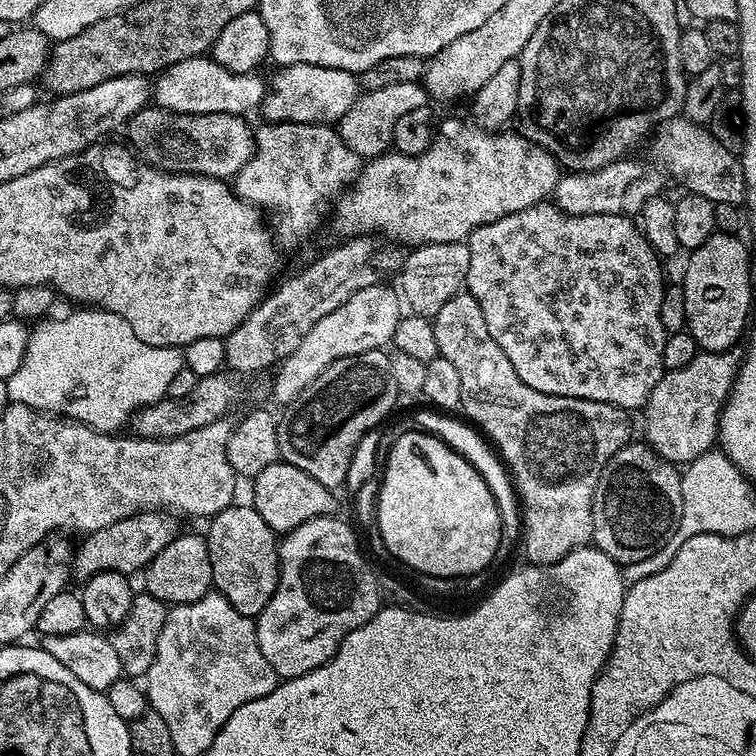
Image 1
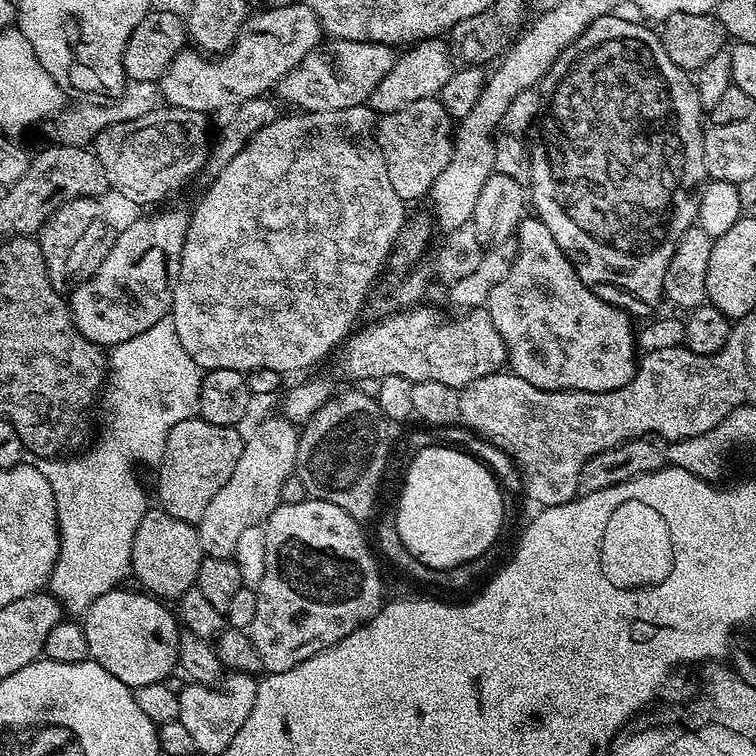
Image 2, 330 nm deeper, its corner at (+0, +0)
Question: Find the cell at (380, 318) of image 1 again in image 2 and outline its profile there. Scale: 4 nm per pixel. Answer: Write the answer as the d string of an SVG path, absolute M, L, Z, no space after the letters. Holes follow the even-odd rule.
M280 414L262 421L252 433L247 433L242 458L238 458L230 482L214 494L210 506L206 506L206 514L198 521L201 550L205 556L231 557L248 528L254 527L259 520L260 523L267 521L268 515L280 503L282 482L295 473L299 441L297 425Z

